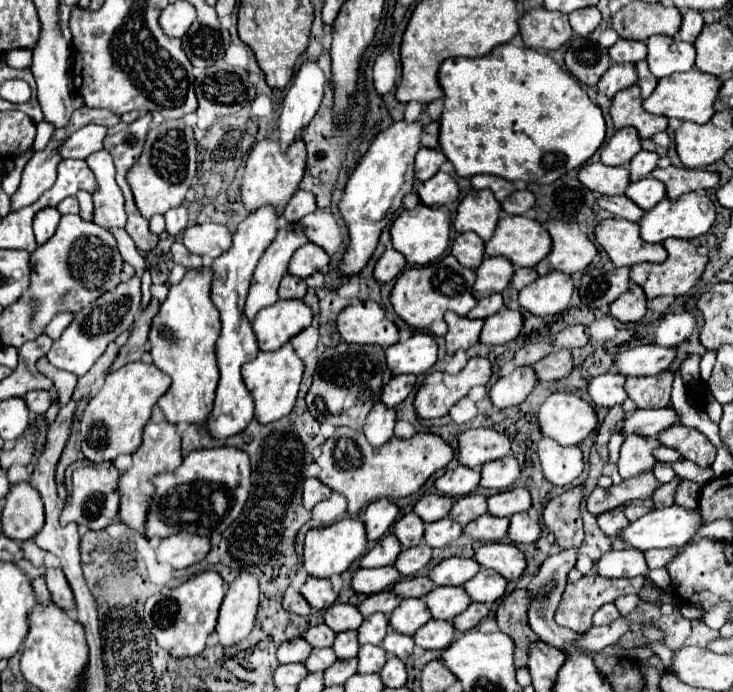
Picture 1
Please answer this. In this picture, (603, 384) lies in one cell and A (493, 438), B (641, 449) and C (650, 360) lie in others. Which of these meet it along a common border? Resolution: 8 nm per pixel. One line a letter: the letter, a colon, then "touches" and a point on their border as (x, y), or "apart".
A: apart
B: apart
C: touches (619, 373)

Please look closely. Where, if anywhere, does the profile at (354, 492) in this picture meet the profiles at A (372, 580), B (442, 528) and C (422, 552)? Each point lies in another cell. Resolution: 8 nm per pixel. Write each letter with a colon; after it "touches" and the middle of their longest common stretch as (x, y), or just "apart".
A: apart
B: apart
C: apart

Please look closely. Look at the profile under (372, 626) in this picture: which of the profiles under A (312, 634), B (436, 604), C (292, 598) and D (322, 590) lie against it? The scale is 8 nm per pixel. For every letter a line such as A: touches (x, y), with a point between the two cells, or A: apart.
A: apart
B: apart
C: apart
D: apart

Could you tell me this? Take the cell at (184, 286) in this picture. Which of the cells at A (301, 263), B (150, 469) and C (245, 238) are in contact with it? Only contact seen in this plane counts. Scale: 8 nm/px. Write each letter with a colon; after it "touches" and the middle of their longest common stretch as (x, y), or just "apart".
A: apart
B: touches (169, 421)
C: touches (216, 341)

